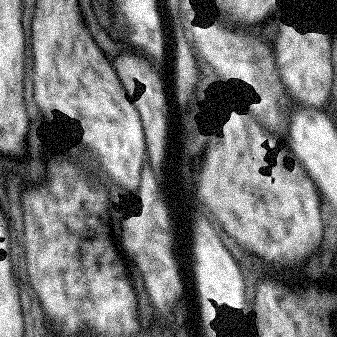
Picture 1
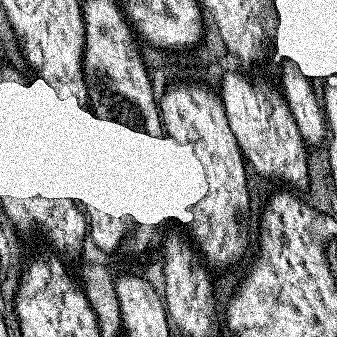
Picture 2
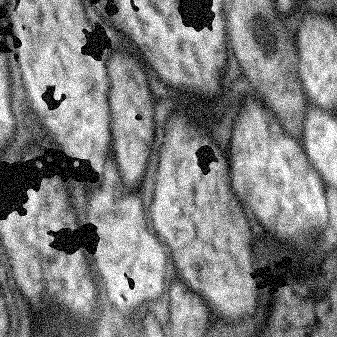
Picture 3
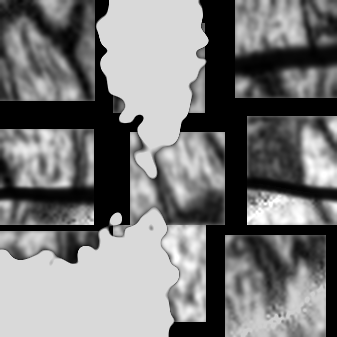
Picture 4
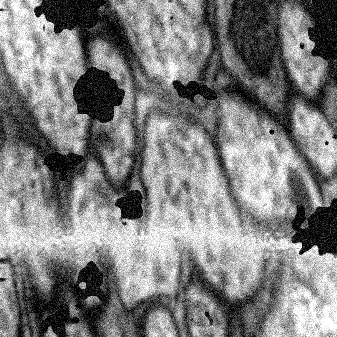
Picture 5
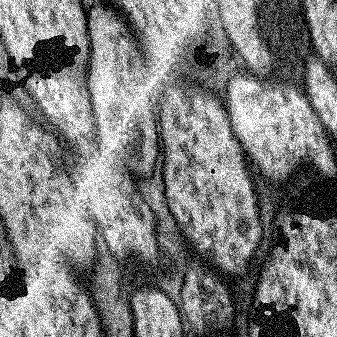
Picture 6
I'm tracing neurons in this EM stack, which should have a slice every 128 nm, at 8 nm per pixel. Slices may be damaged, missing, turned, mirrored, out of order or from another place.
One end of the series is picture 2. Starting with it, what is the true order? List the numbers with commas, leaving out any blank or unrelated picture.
2, 6, 4, 5, 3, 1

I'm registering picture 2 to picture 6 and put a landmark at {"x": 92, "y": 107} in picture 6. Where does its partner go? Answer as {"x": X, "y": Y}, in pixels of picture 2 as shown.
{"x": 92, "y": 89}

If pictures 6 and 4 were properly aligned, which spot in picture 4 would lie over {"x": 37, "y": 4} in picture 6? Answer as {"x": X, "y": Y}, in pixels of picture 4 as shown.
{"x": 266, "y": 18}

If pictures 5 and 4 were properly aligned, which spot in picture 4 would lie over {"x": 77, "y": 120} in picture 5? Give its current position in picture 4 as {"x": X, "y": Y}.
{"x": 310, "y": 81}

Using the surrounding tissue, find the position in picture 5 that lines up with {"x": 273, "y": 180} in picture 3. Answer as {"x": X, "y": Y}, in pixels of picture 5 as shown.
{"x": 267, "y": 180}

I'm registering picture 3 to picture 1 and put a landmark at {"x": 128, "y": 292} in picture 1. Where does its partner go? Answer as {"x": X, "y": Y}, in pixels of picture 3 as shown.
{"x": 97, "y": 296}

